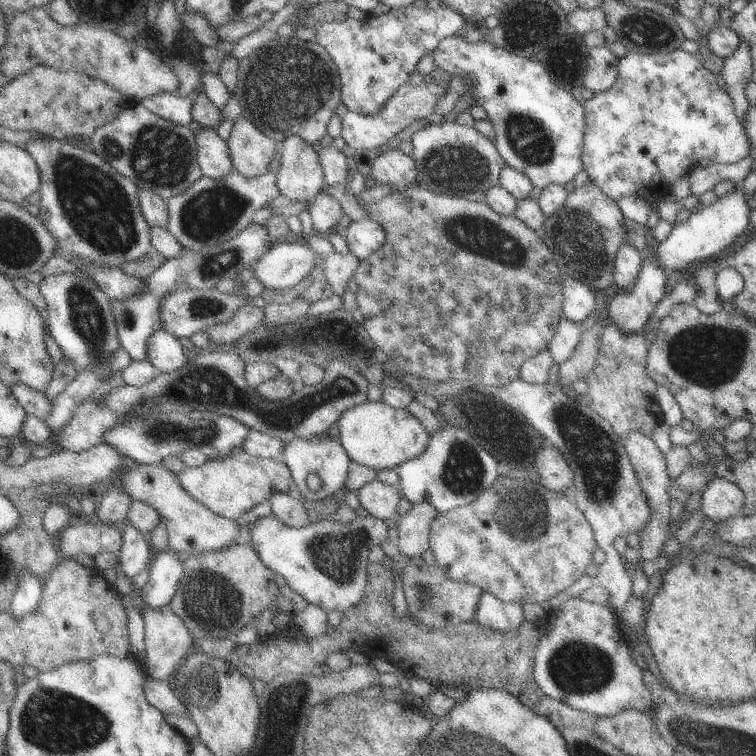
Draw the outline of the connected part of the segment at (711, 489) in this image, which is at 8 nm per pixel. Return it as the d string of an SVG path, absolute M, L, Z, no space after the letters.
M717 476L704 490L701 501L701 510L708 522L717 524L741 514L745 496L734 483Z

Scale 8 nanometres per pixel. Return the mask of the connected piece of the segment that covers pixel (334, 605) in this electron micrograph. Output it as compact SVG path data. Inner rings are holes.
M274 515L258 518L246 526L245 531L249 537L249 544L258 553L260 560L276 574L283 576L290 588L301 594L310 604L320 606L325 612L340 610L349 613L351 606L357 605L363 597L367 585L367 566L369 565L369 552L372 547L379 546L387 538L390 523L377 519L372 515L356 517L348 525L332 521L330 518L308 523L306 526L294 528L284 524Z

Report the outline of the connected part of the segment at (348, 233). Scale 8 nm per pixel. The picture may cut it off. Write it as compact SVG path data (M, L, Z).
M370 217L352 221L342 235L347 241L349 252L359 261L374 254L385 243L386 238L384 227Z

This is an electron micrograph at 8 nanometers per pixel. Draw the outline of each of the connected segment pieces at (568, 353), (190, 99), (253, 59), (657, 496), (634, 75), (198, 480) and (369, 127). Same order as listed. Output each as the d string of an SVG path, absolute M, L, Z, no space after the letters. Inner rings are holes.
M563 318L554 333L549 344L549 351L554 360L560 366L566 362L573 354L578 342L580 342L583 328L573 320Z
M199 92L181 97L176 93L160 93L143 99L140 104L166 120L188 127L193 120L192 107Z
M296 36L276 37L239 62L236 95L242 107L241 116L278 144L291 134L299 134L313 145L326 136L328 122L341 104L339 68L328 51L316 41L305 41Z
M630 431L627 437L623 440L623 447L629 456L629 461L632 463L633 469L640 481L640 486L647 498L648 508L651 512L651 517L643 529L638 532L640 552L644 560L653 561L660 556L662 545L667 541L669 533L670 517L670 496L668 488L672 486L671 480L667 473L667 462L664 453L658 448L656 442L651 436L646 436L640 431Z
M683 49L672 51L668 54L644 54L628 51L618 63L618 76L616 82L604 92L595 93L593 98L587 99L583 105L585 110L585 131L583 136L583 153L581 156L583 170L589 174L589 179L608 195L613 201L620 200L630 195L647 197L666 197L670 194L673 184L680 178L692 172L700 160L710 158L713 163L734 164L750 156L751 142L748 140L746 127L735 113L735 106L730 95L718 87L715 74L712 74L695 53Z
M242 448L225 457L206 461L201 467L184 469L179 475L181 487L214 513L237 520L250 508L269 500L274 493L286 493L295 488L288 465L280 458L249 455Z
M426 79L417 87L410 82L403 84L377 115L361 115L354 111L348 111L341 118L343 125L341 136L347 142L347 146L352 147L354 150L378 148L417 120L428 119L435 113L436 102L446 98L448 90L450 90L449 82L437 82L434 79Z

